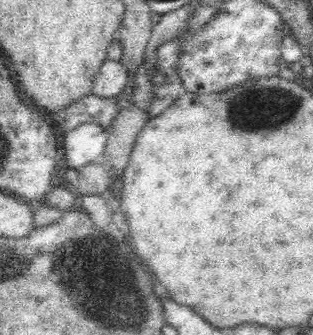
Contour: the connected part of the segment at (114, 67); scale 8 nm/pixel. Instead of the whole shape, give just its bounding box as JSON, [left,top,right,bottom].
[91,59,129,99]

